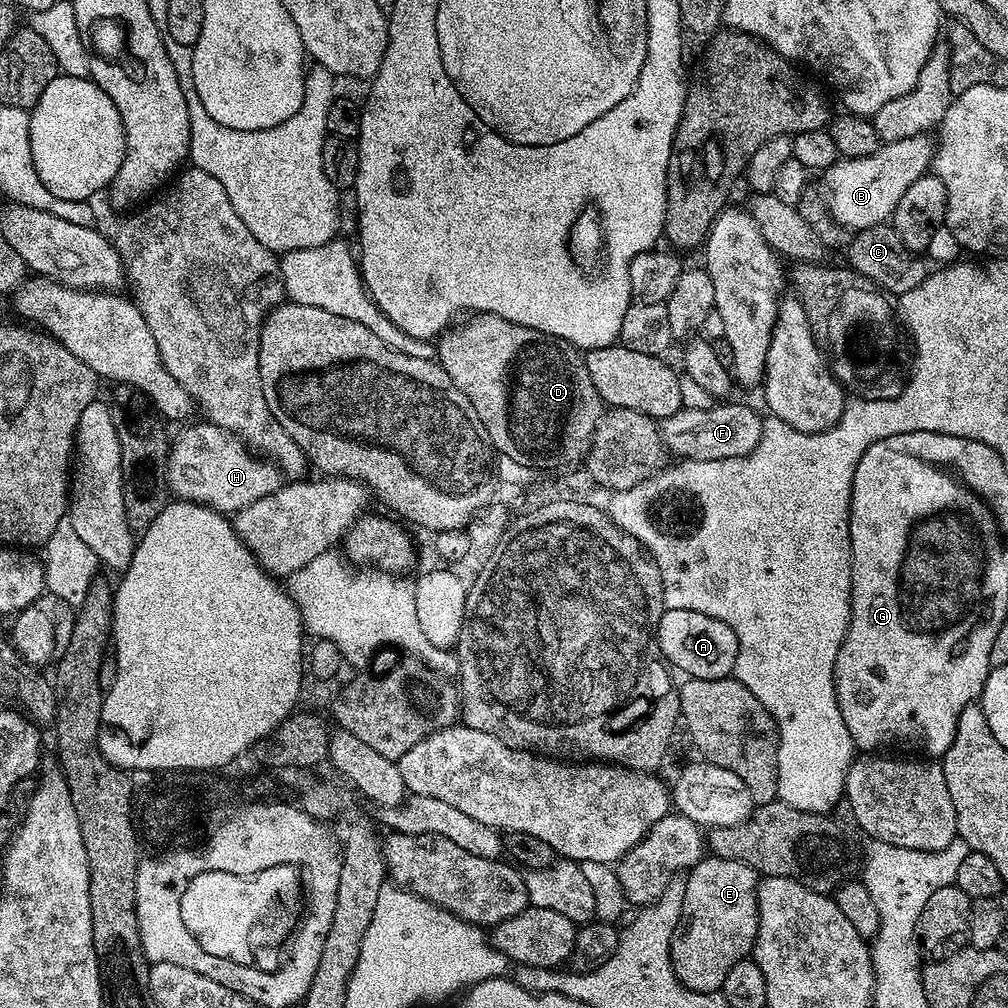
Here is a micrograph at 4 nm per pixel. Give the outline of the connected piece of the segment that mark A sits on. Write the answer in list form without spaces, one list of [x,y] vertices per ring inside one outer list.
[[[665,608],[658,622],[658,646],[665,661],[677,673],[685,672],[685,677],[693,680],[723,680],[737,671],[736,659],[740,653],[740,643],[718,618],[710,618],[710,614],[698,614],[694,610],[674,610]]]

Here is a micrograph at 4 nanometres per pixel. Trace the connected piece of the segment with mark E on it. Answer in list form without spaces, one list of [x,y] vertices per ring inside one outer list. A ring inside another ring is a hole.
[[[708,854],[686,873],[686,898],[672,939],[672,969],[695,992],[720,992],[734,962],[753,955],[758,934],[756,888],[761,877],[750,866]]]

